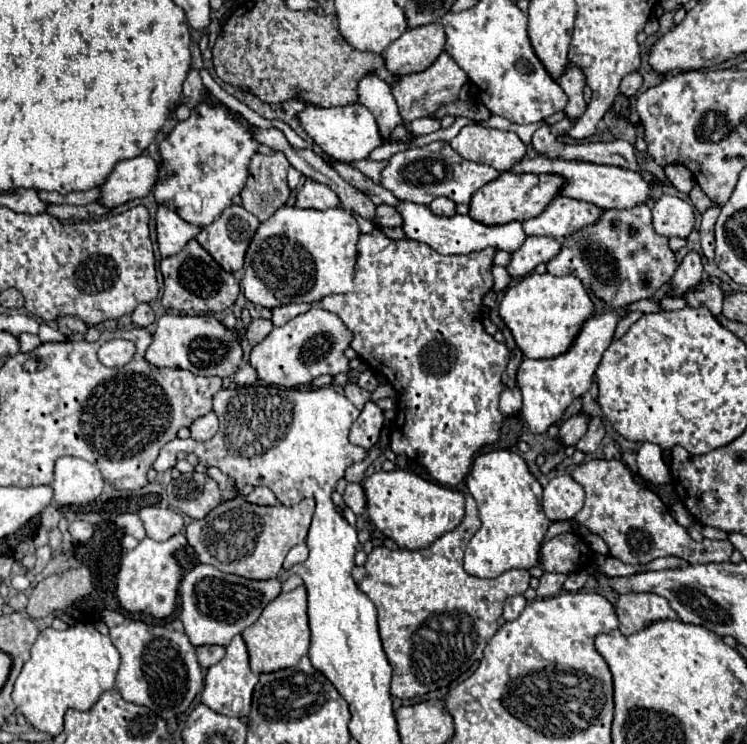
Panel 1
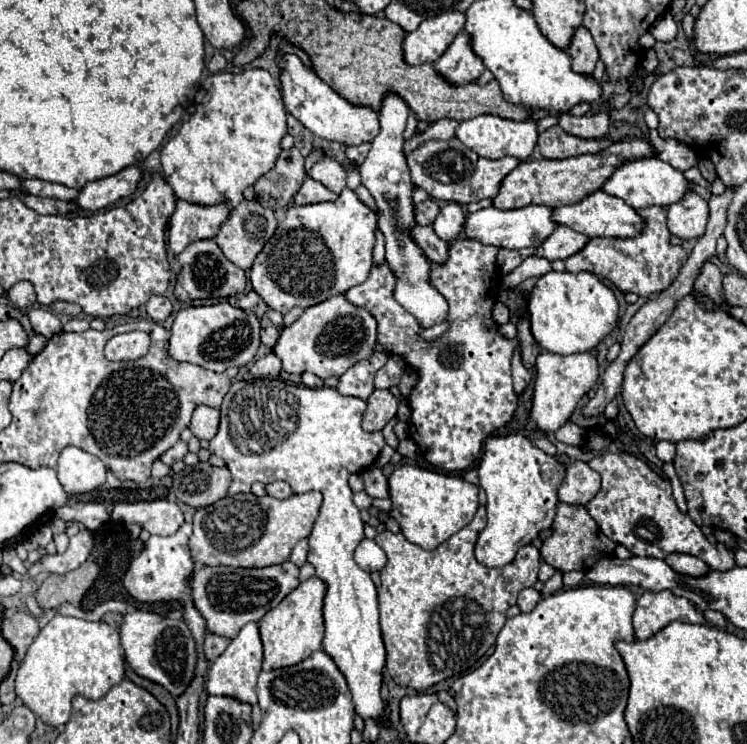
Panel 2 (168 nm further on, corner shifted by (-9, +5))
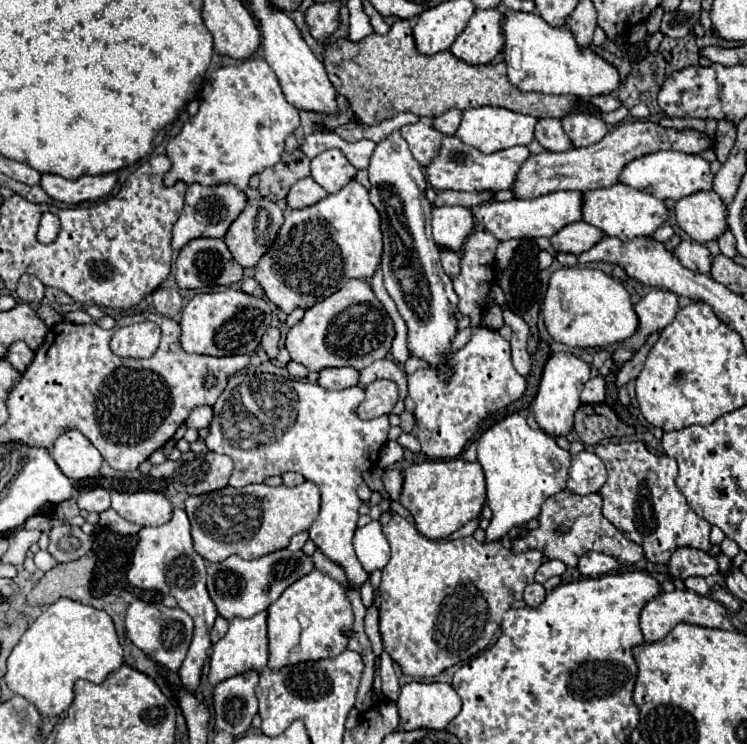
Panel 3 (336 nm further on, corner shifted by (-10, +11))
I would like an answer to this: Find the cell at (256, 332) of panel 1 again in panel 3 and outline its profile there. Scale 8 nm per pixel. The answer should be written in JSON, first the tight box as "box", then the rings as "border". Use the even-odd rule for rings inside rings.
{"box":[262,326,280,358],"border":[[[270,326],[264,332],[264,336],[262,336],[262,346],[264,346],[264,350],[266,350],[266,354],[270,358],[276,358],[276,354],[278,354],[278,342],[280,342],[280,330]]]}

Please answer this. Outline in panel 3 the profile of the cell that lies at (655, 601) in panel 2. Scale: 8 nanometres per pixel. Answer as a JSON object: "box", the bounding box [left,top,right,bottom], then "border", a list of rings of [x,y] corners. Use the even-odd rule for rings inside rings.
{"box":[640,590,726,642],"border":[[[672,590],[672,592],[660,592],[656,598],[652,598],[642,608],[640,628],[644,634],[644,642],[656,642],[656,640],[662,640],[680,622],[690,622],[690,624],[708,626],[708,628],[720,628],[724,616],[726,616],[724,606],[720,606],[712,598],[704,598],[690,590]]]}

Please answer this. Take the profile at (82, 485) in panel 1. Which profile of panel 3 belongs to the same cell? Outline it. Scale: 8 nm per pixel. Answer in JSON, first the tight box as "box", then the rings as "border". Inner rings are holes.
{"box":[52,430,104,480],"border":[[[68,430],[64,432],[52,446],[52,456],[58,464],[58,468],[70,478],[70,480],[84,480],[94,478],[104,462],[100,452],[92,446],[92,442],[76,432]]]}

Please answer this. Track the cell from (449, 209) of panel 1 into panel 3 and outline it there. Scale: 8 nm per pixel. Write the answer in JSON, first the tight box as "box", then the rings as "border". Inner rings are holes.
{"box":[432,206,474,252],"border":[[[440,206],[432,210],[432,234],[438,246],[458,252],[472,232],[474,218],[464,206]]]}

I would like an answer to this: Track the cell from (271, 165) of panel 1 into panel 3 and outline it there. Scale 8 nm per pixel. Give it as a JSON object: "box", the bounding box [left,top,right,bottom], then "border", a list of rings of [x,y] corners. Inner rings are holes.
{"box":[260,148,310,202],"border":[[[296,148],[294,152],[284,152],[282,160],[260,172],[260,194],[272,202],[278,202],[288,196],[294,182],[310,176],[308,156]]]}

